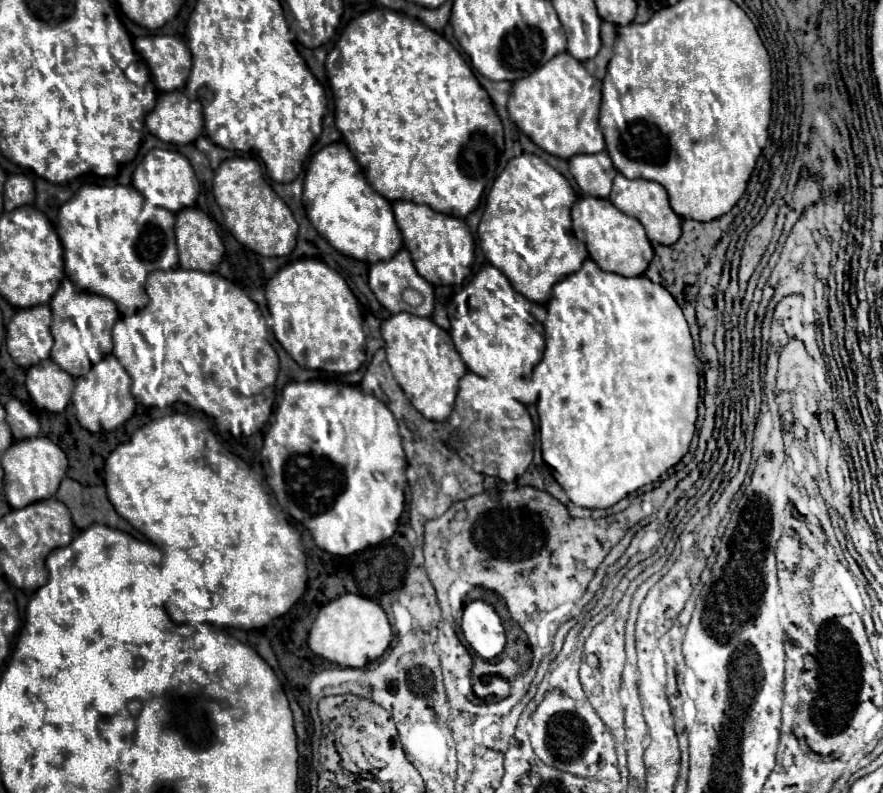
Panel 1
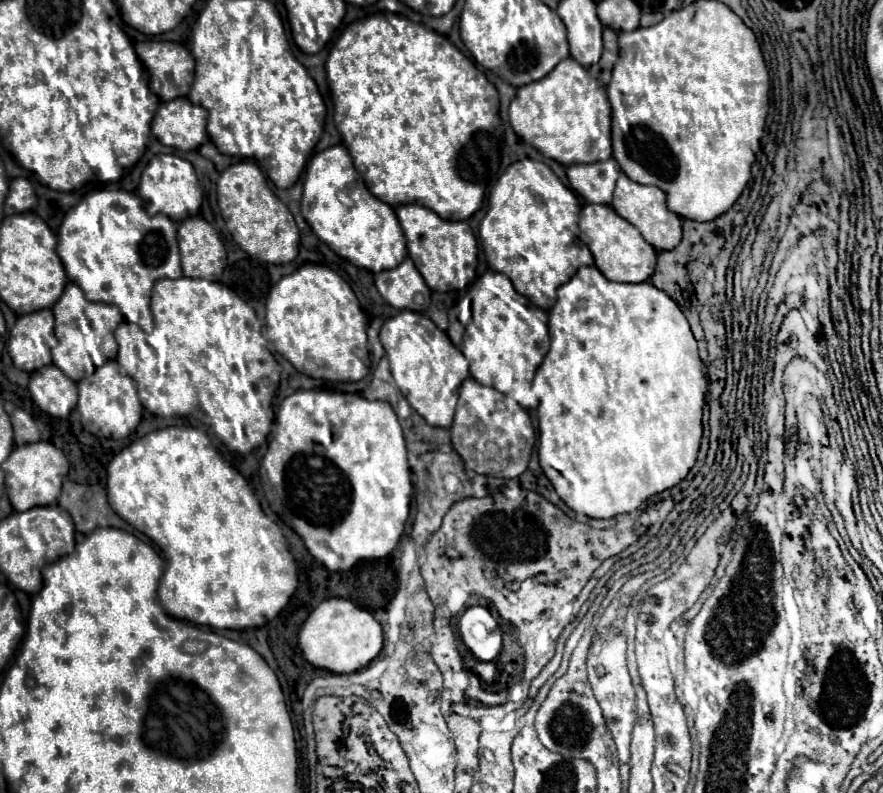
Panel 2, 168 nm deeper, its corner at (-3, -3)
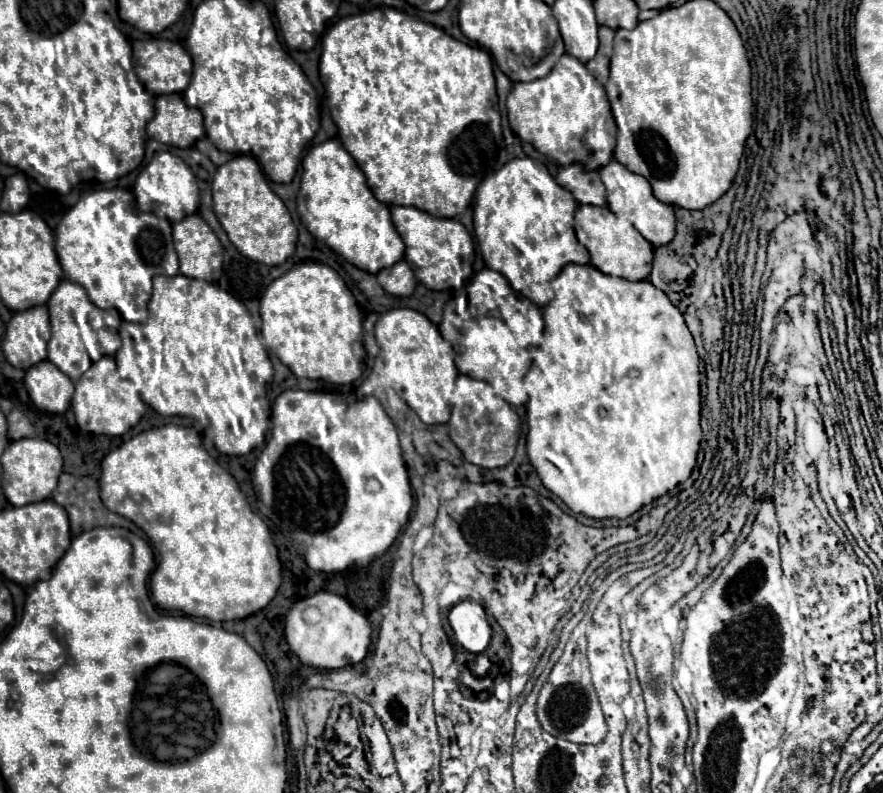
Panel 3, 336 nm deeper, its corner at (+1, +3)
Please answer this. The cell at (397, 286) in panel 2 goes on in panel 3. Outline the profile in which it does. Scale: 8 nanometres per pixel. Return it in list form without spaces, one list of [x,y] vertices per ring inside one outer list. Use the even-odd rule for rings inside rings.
[[[402,259],[396,265],[378,271],[378,283],[384,291],[400,297],[410,297],[416,289],[416,277],[410,269],[410,265]]]

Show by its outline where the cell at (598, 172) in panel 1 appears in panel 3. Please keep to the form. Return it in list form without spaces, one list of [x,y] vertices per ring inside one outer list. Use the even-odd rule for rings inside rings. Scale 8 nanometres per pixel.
[[[572,163],[568,167],[562,167],[560,171],[556,181],[560,181],[560,185],[564,185],[578,203],[600,205],[600,207],[606,205],[606,187],[600,181],[598,171],[588,171],[580,163]]]

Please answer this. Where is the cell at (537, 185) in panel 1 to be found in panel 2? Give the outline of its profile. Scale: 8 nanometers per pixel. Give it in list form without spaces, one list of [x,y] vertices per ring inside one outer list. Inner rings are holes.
[[[524,159],[512,163],[506,173],[496,181],[488,195],[488,213],[479,228],[480,245],[486,253],[492,271],[504,273],[516,291],[536,303],[540,309],[550,309],[556,303],[556,289],[578,271],[582,265],[594,265],[590,249],[578,237],[578,213],[580,203],[576,195],[554,175],[554,171],[542,161]]]

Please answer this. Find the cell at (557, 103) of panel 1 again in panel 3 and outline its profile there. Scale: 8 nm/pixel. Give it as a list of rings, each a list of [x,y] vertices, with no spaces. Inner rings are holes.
[[[564,53],[554,69],[536,81],[514,83],[508,99],[508,123],[526,143],[558,165],[580,161],[586,169],[600,169],[612,159],[616,123],[600,81],[576,57]]]

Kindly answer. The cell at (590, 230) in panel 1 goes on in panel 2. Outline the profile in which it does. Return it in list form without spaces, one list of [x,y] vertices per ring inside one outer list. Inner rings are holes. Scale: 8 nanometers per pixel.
[[[584,205],[579,215],[580,240],[590,247],[596,267],[610,281],[644,283],[656,269],[656,249],[644,241],[640,231],[616,215],[610,205]]]

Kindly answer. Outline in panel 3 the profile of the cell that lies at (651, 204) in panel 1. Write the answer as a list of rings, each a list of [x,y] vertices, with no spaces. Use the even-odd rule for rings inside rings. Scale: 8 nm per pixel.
[[[612,159],[606,167],[600,169],[600,179],[606,187],[608,193],[608,207],[612,209],[612,213],[616,215],[624,215],[640,233],[646,241],[650,241],[654,247],[658,245],[666,245],[672,241],[674,237],[674,209],[666,203],[660,203],[654,195],[652,195],[652,187],[650,183],[628,171],[624,165],[620,165],[616,159]]]

